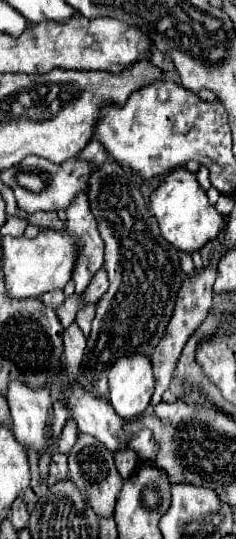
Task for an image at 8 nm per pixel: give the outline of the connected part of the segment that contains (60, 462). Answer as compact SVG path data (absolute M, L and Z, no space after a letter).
M55 451L51 457L51 469L49 469L49 481L47 485L55 485L59 479L67 479L69 469L67 469L67 455Z

